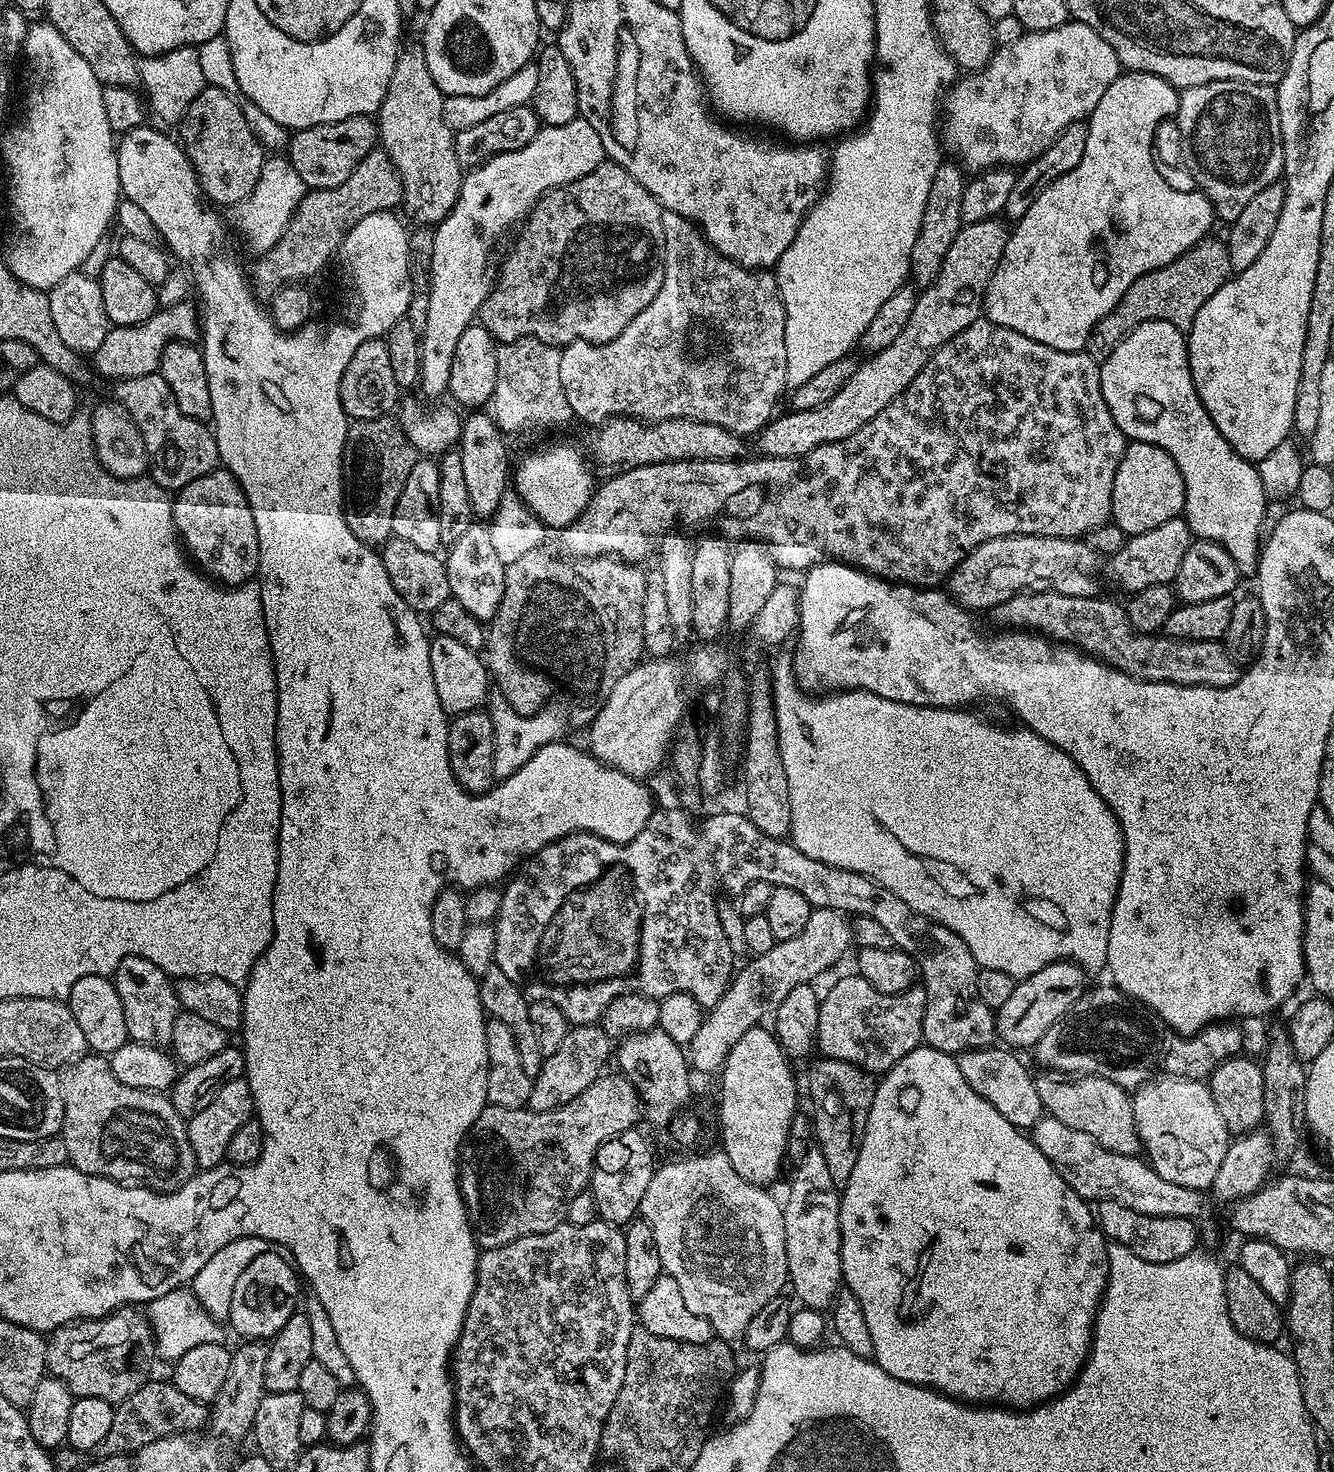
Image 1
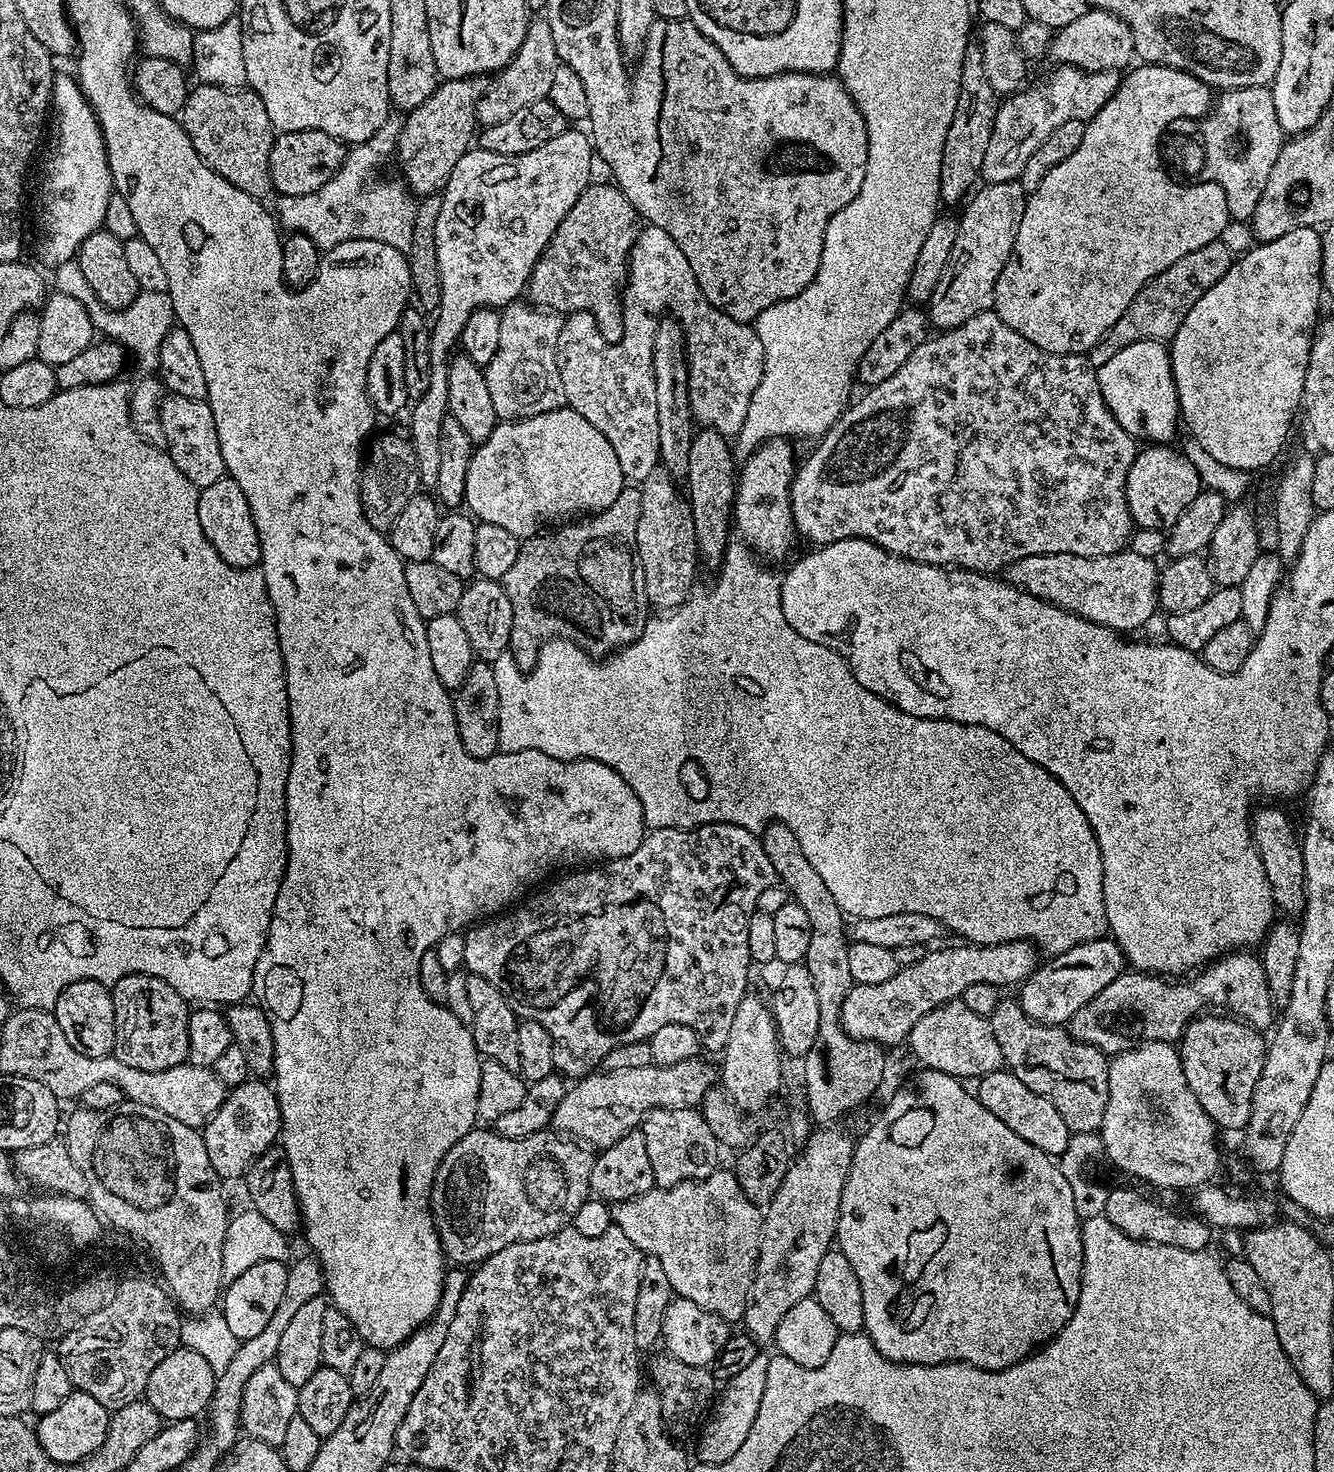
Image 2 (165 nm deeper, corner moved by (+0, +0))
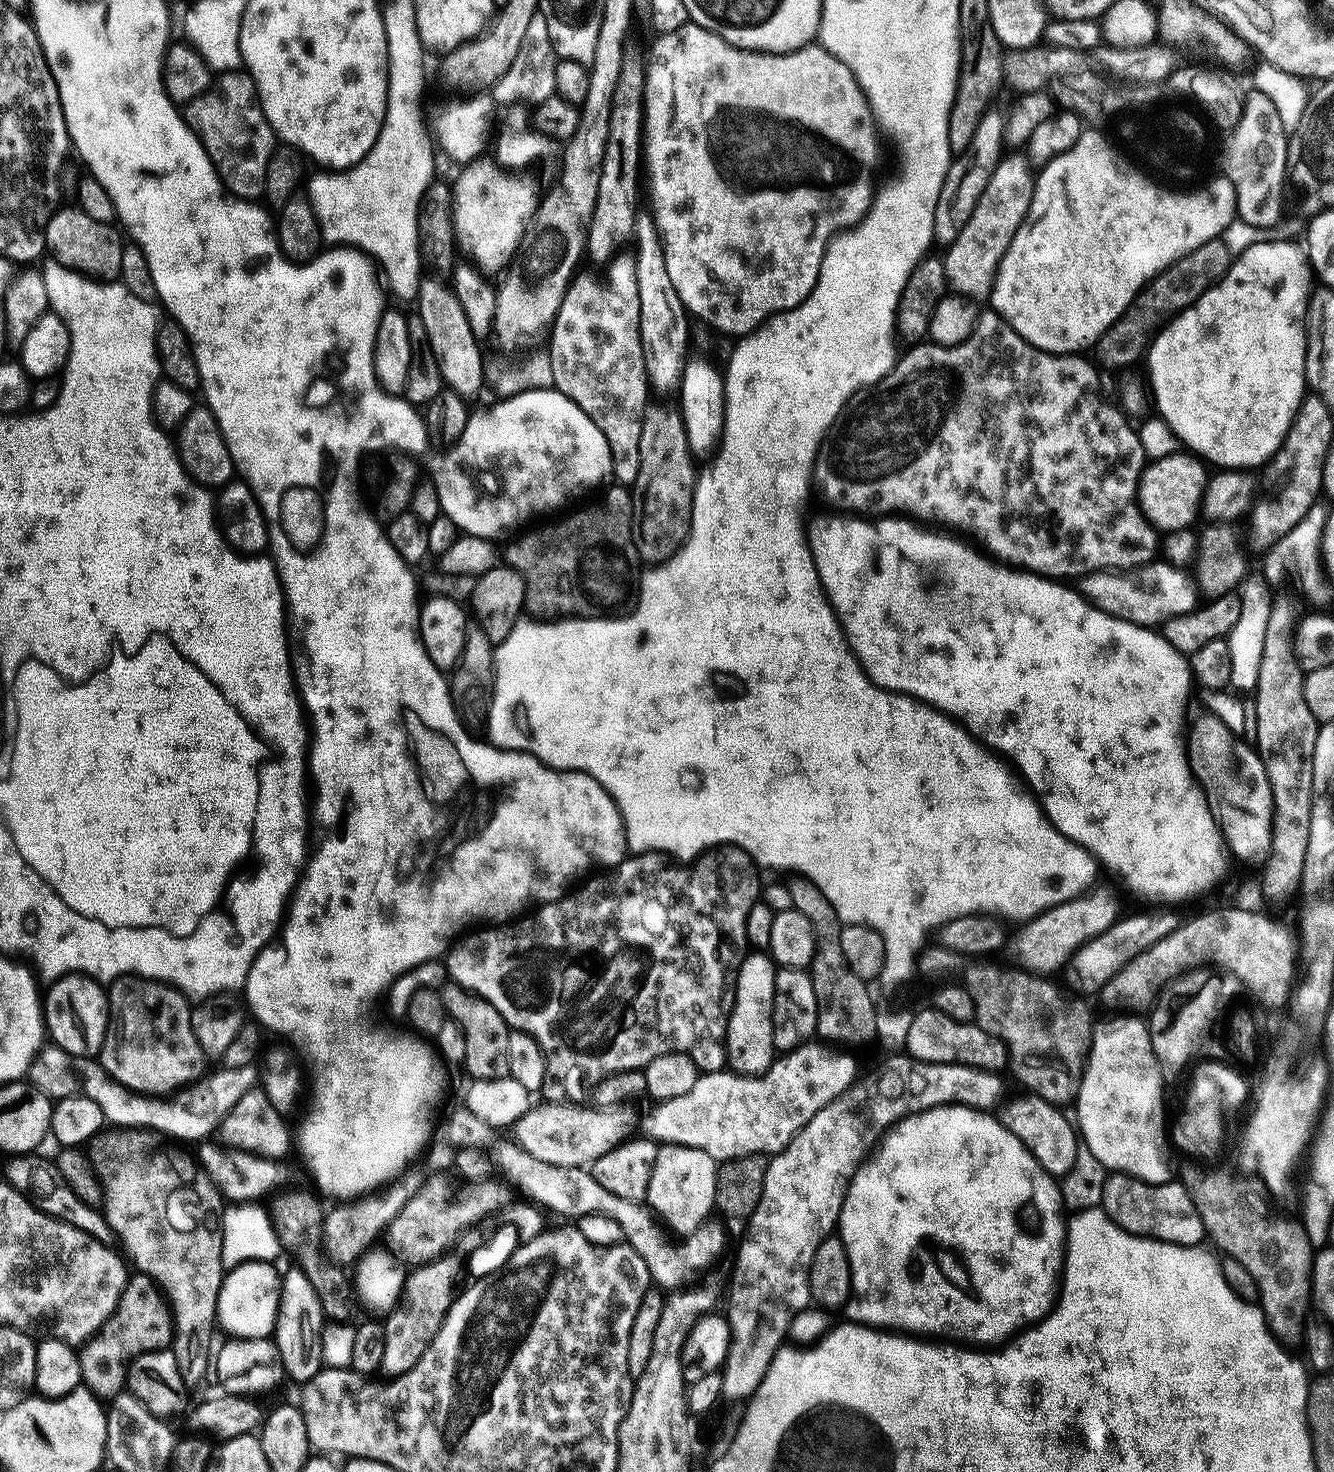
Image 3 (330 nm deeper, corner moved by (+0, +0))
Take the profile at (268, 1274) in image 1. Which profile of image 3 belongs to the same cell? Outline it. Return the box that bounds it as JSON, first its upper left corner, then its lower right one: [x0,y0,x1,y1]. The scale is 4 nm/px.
[216,1260,280,1340]

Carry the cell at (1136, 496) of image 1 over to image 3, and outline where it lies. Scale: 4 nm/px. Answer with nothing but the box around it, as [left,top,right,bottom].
[1138,450,1209,534]

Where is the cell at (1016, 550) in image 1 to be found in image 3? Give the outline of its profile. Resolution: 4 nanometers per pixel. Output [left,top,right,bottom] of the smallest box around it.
[1082,562,1198,628]

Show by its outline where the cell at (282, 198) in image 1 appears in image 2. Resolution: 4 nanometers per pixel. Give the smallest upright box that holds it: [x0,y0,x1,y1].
[274,114,417,254]

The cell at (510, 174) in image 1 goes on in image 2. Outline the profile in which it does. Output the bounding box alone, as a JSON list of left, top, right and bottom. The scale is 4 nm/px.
[407,130,594,489]

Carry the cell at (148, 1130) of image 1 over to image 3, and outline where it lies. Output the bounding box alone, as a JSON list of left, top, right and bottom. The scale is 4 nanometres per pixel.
[86,1130,226,1390]

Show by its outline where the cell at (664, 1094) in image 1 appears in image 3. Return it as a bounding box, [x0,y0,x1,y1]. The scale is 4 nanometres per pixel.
[647,1144,718,1238]

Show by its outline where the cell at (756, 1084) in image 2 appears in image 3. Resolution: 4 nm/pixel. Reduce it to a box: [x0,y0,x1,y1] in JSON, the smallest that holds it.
[724,950,777,1076]

